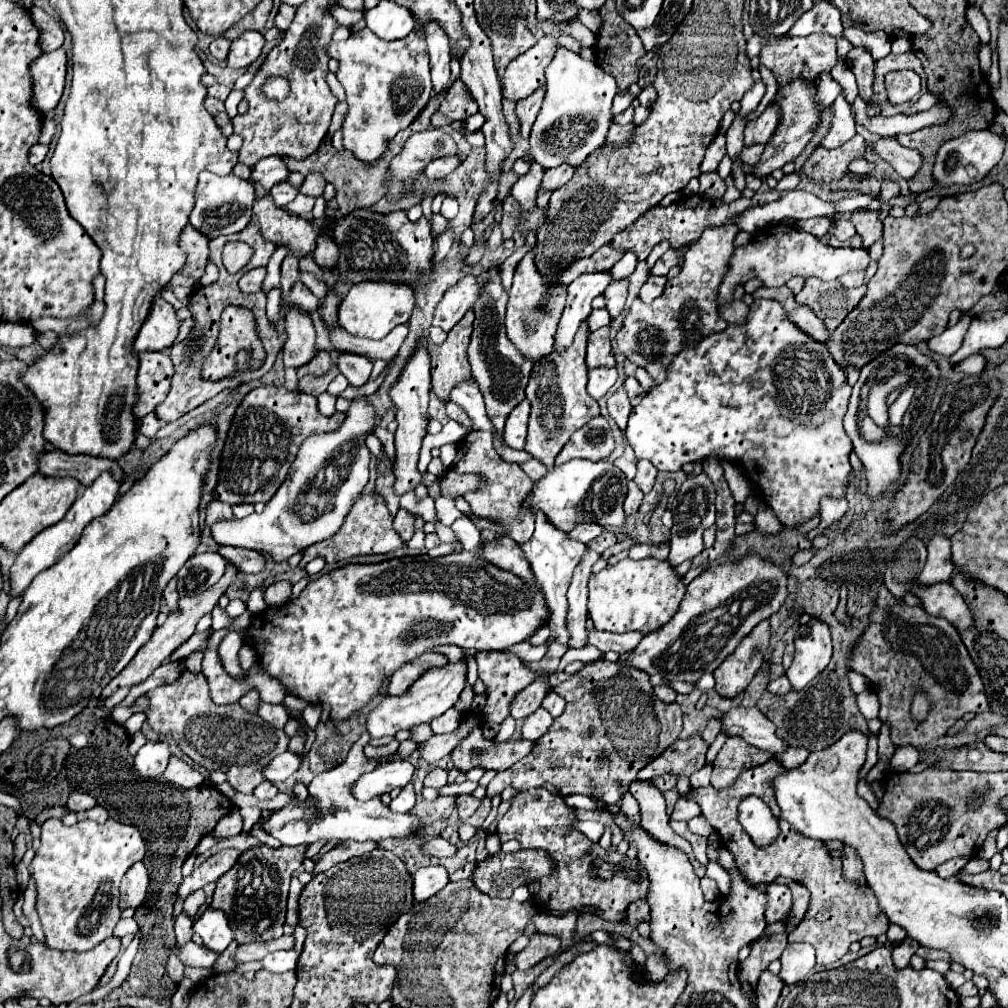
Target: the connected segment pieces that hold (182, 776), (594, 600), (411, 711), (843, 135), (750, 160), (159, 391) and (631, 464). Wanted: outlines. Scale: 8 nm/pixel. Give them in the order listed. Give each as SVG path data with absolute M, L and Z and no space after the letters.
M174 756L170 757L162 776L168 782L182 786L182 788L192 788L192 786L204 784L204 776L200 772L192 770L186 762L182 762L180 758Z
M624 558L618 564L606 566L598 574L592 574L588 588L588 612L596 628L606 632L642 630L646 634L660 628L676 614L676 608L686 592L686 586L680 582L680 578L676 578L674 568L656 558Z
M450 662L444 668L428 670L404 694L390 696L388 700L384 700L376 706L376 712L370 712L370 716L368 716L370 738L394 736L398 730L410 730L416 724L430 722L432 718L444 714L448 708L452 708L458 702L458 696L460 696L464 684L466 684L466 676L464 676L464 666L462 664L452 664Z
M844 90L838 94L838 98L830 104L830 110L834 114L832 118L832 124L830 124L830 130L828 134L822 138L822 146L824 148L838 148L840 144L848 142L854 134L856 134L856 124L854 124L854 118L852 118L852 112L850 112L850 104L846 102L846 96L844 96Z
M752 144L752 146L744 146L744 150L742 150L740 158L742 158L742 162L744 162L744 164L754 166L754 164L760 160L760 156L762 156L762 152L764 152L764 150L766 150L766 144Z
M138 352L138 400L132 408L140 420L168 396L172 380L172 360L164 352Z
M624 438L624 454L618 460L614 460L614 464L626 474L628 480L634 478L634 474L636 474L636 456L634 456L634 450L630 448L626 438Z

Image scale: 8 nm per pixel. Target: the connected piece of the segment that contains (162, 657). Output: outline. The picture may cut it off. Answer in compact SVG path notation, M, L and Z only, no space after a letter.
M226 562L226 572L222 574L222 578L214 584L214 586L210 586L210 588L206 588L200 596L192 596L192 598L180 598L180 602L178 602L178 606L180 606L180 610L178 612L170 612L170 616L168 616L168 622L164 624L164 626L158 626L156 628L156 632L152 634L152 640L148 642L148 644L144 644L144 648L140 648L140 652L134 656L134 658L129 662L129 664L124 668L124 672L120 672L120 676L116 676L116 680L112 680L112 684L108 684L108 688L104 688L104 692L102 692L102 698L108 698L108 696L112 696L114 692L118 692L120 688L124 688L124 686L134 686L134 684L140 684L140 682L144 682L158 666L162 666L164 662L168 662L170 660L170 656L172 656L172 652L180 646L180 644L184 644L192 634L194 634L194 630L196 630L196 624L198 624L198 620L204 616L204 614L208 614L208 612L212 612L212 608L218 604L218 598L226 592L226 588L236 580L236 576L238 576L238 570L236 570L236 566L232 564L232 562Z

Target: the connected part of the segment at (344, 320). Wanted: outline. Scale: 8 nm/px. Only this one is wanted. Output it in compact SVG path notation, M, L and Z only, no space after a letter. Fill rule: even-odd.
M366 282L350 288L346 298L338 308L338 324L352 336L370 336L384 338L398 324L404 324L414 308L414 290L408 284L384 284L384 282Z

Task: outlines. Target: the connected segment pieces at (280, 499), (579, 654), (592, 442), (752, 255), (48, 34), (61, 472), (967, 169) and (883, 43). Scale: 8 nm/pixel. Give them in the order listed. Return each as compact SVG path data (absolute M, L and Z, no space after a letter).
M354 398L344 424L336 432L320 434L320 436L310 436L304 440L304 444L298 450L298 456L288 472L286 482L278 488L274 498L266 504L262 514L250 514L242 520L224 520L212 524L212 536L218 544L230 544L230 546L242 546L242 548L252 548L258 552L268 552L274 560L288 560L292 554L306 550L308 546L330 538L336 534L336 530L342 526L344 516L348 514L350 506L362 492L362 488L368 482L368 462L370 462L370 452L364 444L366 436L374 430L374 410L368 404L366 398Z
M590 644L580 649L569 648L568 651L561 658L558 668L553 672L545 672L544 674L552 675L554 673L563 672L565 667L574 661L582 661L584 663L589 663L603 656L604 654L600 650Z
M604 416L592 418L576 434L570 436L562 452L556 456L554 466L562 466L572 458L586 458L592 462L606 460L614 450L614 438Z
M776 224L762 228L748 246L736 248L732 256L732 266L724 276L718 292L718 304L726 304L732 300L732 292L736 284L744 284L750 278L760 278L764 286L782 286L792 276L816 276L820 280L836 280L842 274L864 270L870 262L870 254L866 248L834 248L816 236L798 230L790 224Z
M32 6L30 8L30 16L32 16L32 22L36 24L40 36L38 36L38 44L42 48L42 52L52 52L52 50L58 50L64 42L64 32L60 28L60 24L48 16L44 10Z
M48 450L40 460L40 474L52 478L76 478L80 484L90 486L102 472L110 470L116 480L124 480L120 466L114 460L88 456L88 454L66 454L62 450Z
M978 130L978 132L966 132L960 140L950 140L946 142L936 156L936 166L934 166L934 178L936 186L952 186L952 184L972 184L982 180L992 166L996 166L1002 158L1006 146L1006 136L996 134L992 130Z
M846 28L844 36L854 46L864 46L874 58L884 58L890 54L890 36L884 32L866 32L860 28Z

